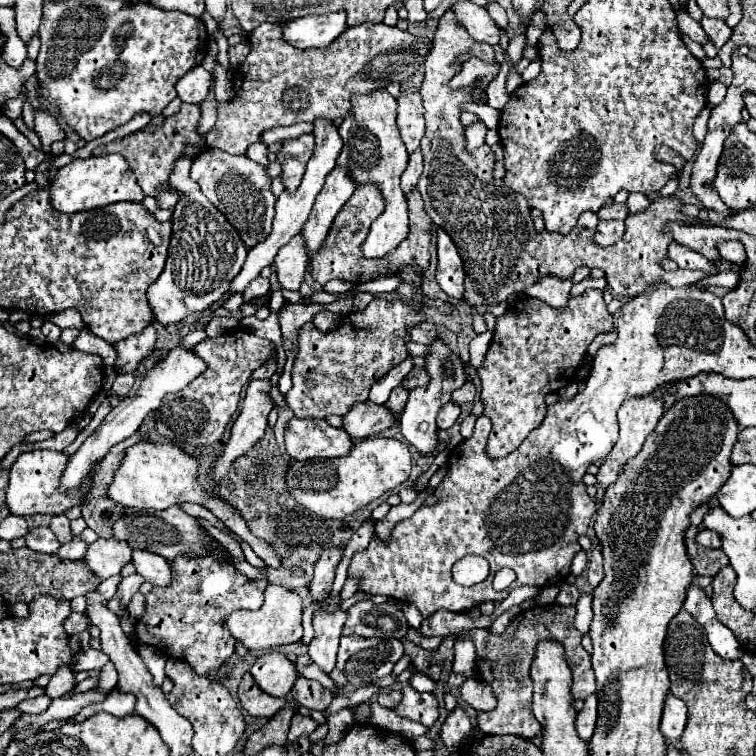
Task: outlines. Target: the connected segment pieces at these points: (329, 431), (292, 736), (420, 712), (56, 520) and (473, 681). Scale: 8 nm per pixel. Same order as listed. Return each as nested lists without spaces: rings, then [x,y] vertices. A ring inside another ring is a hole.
[[[297,419],[289,421],[285,429],[287,453],[293,459],[311,457],[345,457],[353,449],[353,439],[341,427],[331,427],[325,419]]]
[[[295,713],[289,727],[289,743],[293,743],[301,735],[311,735],[317,729],[317,723],[311,717],[305,717],[301,713]]]
[[[403,689],[403,701],[395,709],[399,717],[417,721],[425,727],[431,727],[439,717],[439,707],[433,693],[417,693],[413,689]]]
[[[55,515],[51,519],[49,527],[57,535],[57,539],[59,539],[61,545],[65,545],[65,543],[69,543],[73,539],[73,533],[71,533],[71,527],[69,527],[69,519],[65,515]]]
[[[469,677],[465,683],[459,687],[459,697],[469,703],[473,709],[481,711],[491,711],[497,705],[497,699],[487,683],[483,683],[479,677]]]

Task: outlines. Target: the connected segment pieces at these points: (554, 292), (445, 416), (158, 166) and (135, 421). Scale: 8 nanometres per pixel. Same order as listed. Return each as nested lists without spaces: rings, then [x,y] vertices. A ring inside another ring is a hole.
[[[545,277],[539,285],[531,285],[531,289],[525,289],[527,297],[537,297],[545,301],[551,307],[561,308],[567,305],[573,283],[569,279],[557,279],[557,277]]]
[[[447,403],[447,405],[443,405],[443,409],[441,409],[439,415],[437,415],[437,425],[439,425],[439,427],[447,425],[447,427],[443,427],[443,429],[449,429],[449,425],[453,425],[453,423],[457,421],[457,417],[459,417],[459,405]]]
[[[182,103],[180,111],[177,115],[165,119],[163,127],[147,127],[141,131],[135,131],[123,139],[113,141],[115,149],[111,147],[111,151],[117,151],[119,155],[123,155],[131,167],[131,171],[137,177],[137,183],[141,185],[145,195],[153,195],[159,193],[159,189],[171,187],[169,181],[169,173],[173,169],[175,159],[179,159],[183,155],[183,145],[191,143],[191,145],[201,145],[201,137],[197,135],[197,121],[199,121],[199,107],[195,104]]]
[[[173,347],[165,359],[161,359],[147,375],[145,379],[141,381],[141,387],[137,389],[137,395],[135,397],[129,397],[129,399],[121,399],[121,403],[117,407],[111,409],[111,413],[103,419],[103,423],[93,431],[93,435],[89,435],[85,439],[85,443],[79,447],[79,451],[75,455],[69,457],[67,461],[67,467],[63,471],[63,477],[61,477],[61,485],[59,485],[59,491],[61,493],[67,493],[75,487],[79,487],[83,483],[83,479],[91,473],[93,465],[99,463],[111,447],[115,447],[117,443],[129,439],[137,429],[139,429],[139,419],[145,419],[147,413],[151,413],[153,409],[157,409],[161,405],[161,399],[171,391],[179,391],[183,389],[189,381],[193,381],[199,373],[203,373],[203,361],[199,357],[195,357],[191,353],[191,349],[185,349],[185,347]]]

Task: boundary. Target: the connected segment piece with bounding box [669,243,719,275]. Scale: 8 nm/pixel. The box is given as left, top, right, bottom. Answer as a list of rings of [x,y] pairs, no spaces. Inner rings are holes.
[[[671,243],[671,245],[669,245],[669,257],[679,265],[679,269],[701,269],[701,271],[711,273],[711,275],[719,271],[719,269],[717,269],[711,261],[707,261],[703,255],[695,253],[695,251],[691,251],[689,247],[683,247],[683,245],[679,245],[679,243]]]

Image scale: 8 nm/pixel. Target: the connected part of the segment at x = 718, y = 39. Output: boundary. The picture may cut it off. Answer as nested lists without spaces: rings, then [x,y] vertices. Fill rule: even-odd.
[[[703,16],[700,23],[717,50],[730,39],[732,30],[725,21]]]

